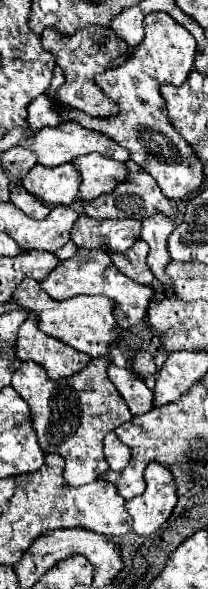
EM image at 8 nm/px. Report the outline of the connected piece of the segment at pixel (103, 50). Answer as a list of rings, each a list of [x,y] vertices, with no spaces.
[[[89,25],[79,29],[73,35],[65,35],[57,29],[45,29],[45,33],[41,33],[43,45],[45,49],[49,49],[57,63],[61,65],[63,73],[65,73],[65,85],[57,91],[57,101],[69,107],[75,107],[91,117],[111,117],[119,113],[119,107],[115,101],[111,101],[95,83],[95,75],[107,71],[113,61],[117,57],[133,57],[133,47],[129,47],[119,35],[113,33],[111,27],[107,25]]]

